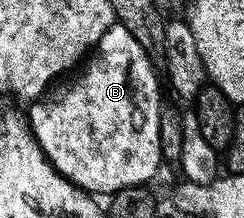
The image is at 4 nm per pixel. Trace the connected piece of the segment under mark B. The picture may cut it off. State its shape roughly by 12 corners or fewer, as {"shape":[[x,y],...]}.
{"shape":[[116,23],[30,102],[56,171],[114,195],[164,164],[156,66]]}

